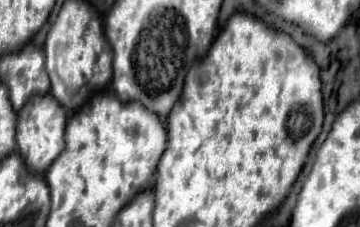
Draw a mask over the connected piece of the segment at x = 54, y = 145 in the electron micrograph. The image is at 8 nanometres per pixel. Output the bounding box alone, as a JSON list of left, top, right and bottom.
[17,93,67,173]

